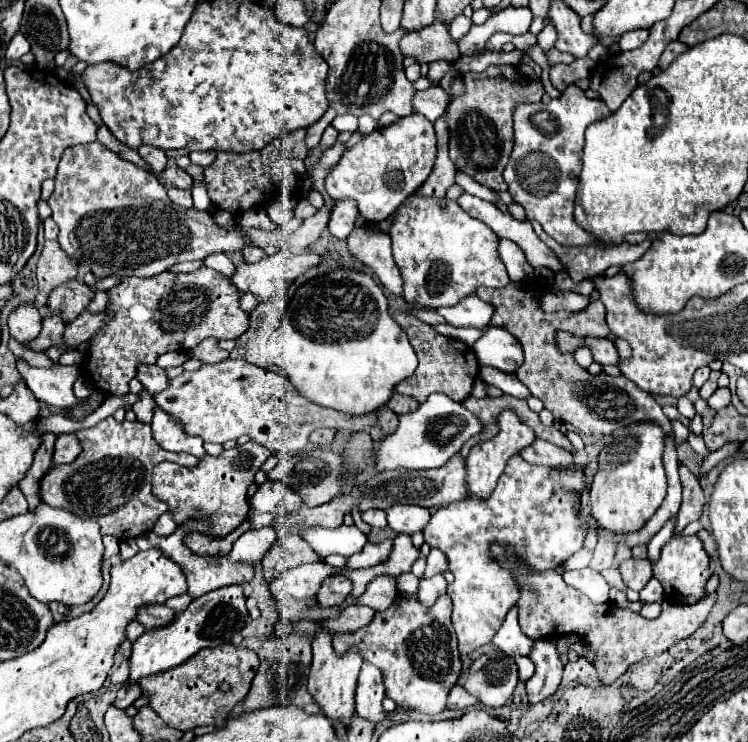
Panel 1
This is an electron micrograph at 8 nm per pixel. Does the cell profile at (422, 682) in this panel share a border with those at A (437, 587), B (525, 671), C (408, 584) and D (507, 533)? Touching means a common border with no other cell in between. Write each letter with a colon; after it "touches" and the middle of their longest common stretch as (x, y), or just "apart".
A: touches (427, 605)
B: apart
C: touches (406, 598)
D: touches (452, 624)

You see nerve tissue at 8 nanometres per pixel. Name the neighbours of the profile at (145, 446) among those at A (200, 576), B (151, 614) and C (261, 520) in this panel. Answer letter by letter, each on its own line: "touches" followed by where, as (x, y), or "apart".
A: touches (143, 533)
B: apart
C: apart

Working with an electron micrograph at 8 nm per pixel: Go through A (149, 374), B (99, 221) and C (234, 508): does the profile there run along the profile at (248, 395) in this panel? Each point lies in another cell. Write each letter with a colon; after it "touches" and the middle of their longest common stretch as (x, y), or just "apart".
A: touches (163, 389)
B: apart
C: touches (262, 445)

